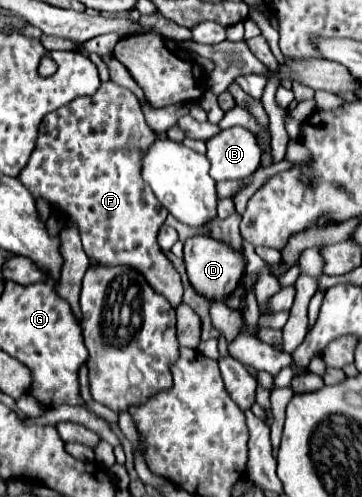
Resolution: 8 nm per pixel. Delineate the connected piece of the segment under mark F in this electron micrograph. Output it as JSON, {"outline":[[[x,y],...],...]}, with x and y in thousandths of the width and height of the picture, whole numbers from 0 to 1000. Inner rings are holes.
{"outline":[[[298,163],[276,171],[276,183],[265,183],[265,191],[204,199],[193,215],[171,215],[171,223],[127,231],[110,256],[94,312],[83,316],[77,336],[61,340],[55,364],[99,400],[133,400],[138,412],[182,433],[188,445],[204,445],[215,453],[243,517],[260,517],[271,529],[354,529],[403,557],[431,590],[453,594],[470,606],[475,622],[486,622],[503,610],[503,565],[431,489],[436,461],[448,457],[464,425],[436,408],[414,376],[403,376],[403,368],[392,368],[387,360],[392,300],[409,296],[425,276],[425,264],[398,243],[376,191],[359,179],[326,175],[320,167]]]}

